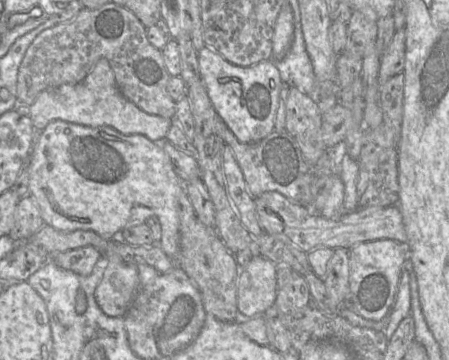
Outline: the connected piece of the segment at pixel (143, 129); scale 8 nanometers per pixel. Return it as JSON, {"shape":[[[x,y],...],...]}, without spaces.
{"shape":[[[105,58],[95,64],[82,82],[42,91],[30,106],[29,117],[36,133],[53,120],[63,120],[93,128],[109,126],[125,135],[143,135],[154,143],[166,140],[172,124],[172,120],[148,114],[127,100],[119,91],[114,73]]]}

